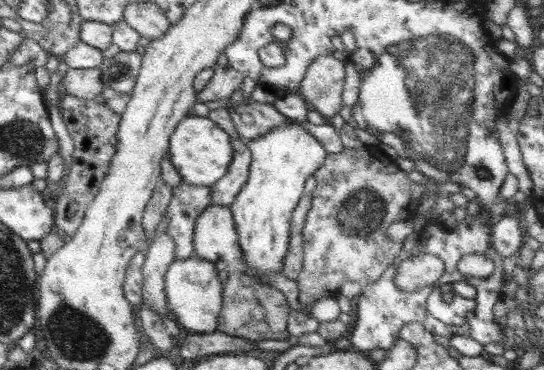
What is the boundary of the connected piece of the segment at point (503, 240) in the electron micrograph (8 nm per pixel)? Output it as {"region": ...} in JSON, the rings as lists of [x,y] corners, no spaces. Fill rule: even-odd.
{"region":[[[509,213],[492,223],[491,240],[493,247],[502,256],[517,257],[525,242],[525,236],[520,230],[520,224],[515,215]]]}

